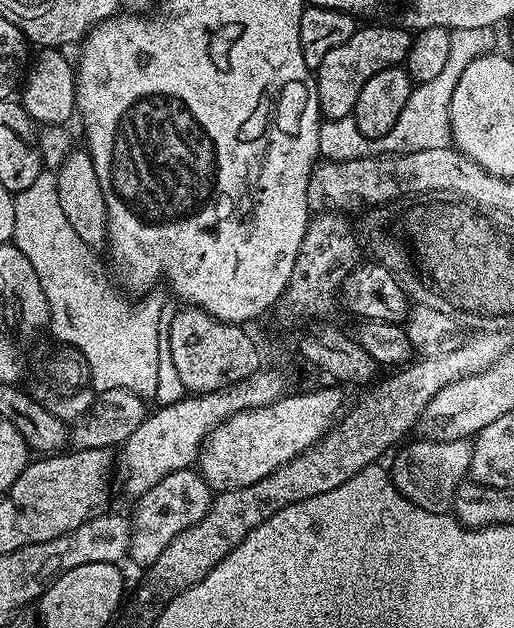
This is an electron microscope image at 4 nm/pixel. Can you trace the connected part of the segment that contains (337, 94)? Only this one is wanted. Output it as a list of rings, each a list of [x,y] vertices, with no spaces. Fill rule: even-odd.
[[[397,23],[369,25],[366,29],[365,26],[358,27],[347,43],[327,51],[327,55],[323,55],[323,63],[315,67],[317,102],[321,105],[322,118],[333,120],[350,116],[367,79],[384,69],[400,66],[409,56],[413,39],[414,34]]]

